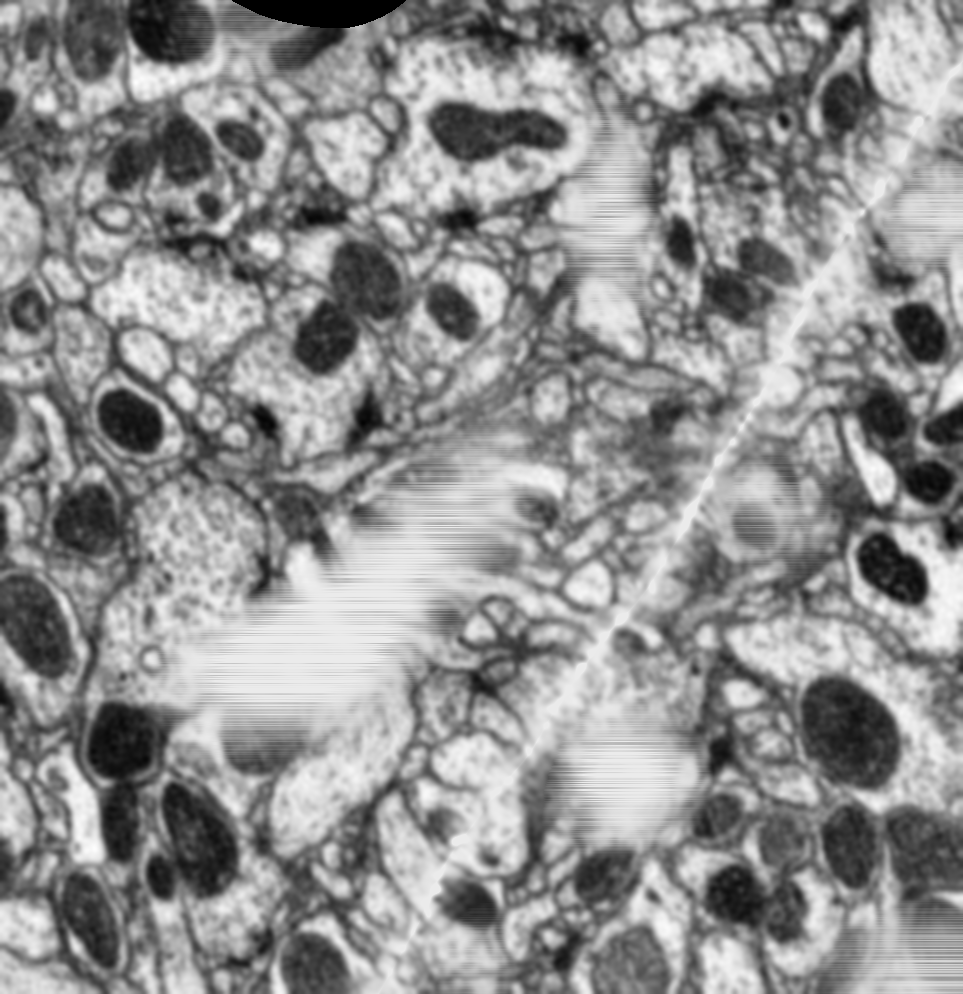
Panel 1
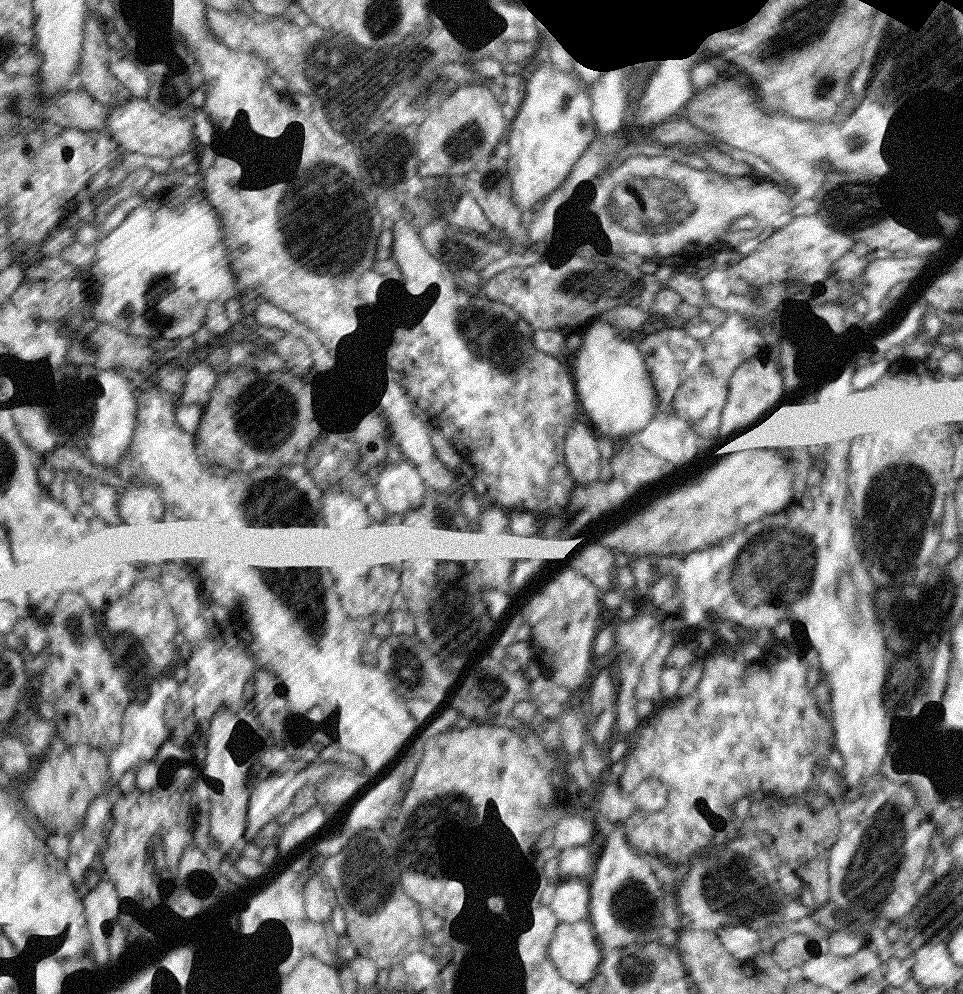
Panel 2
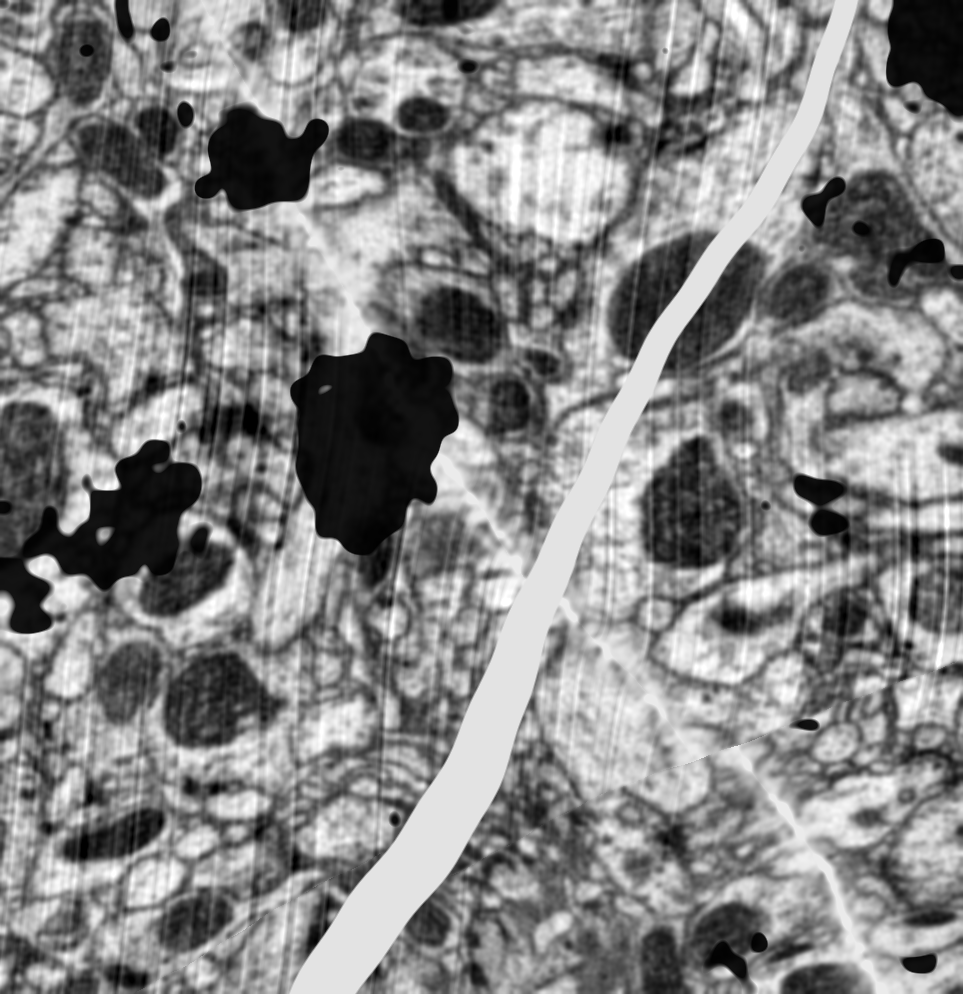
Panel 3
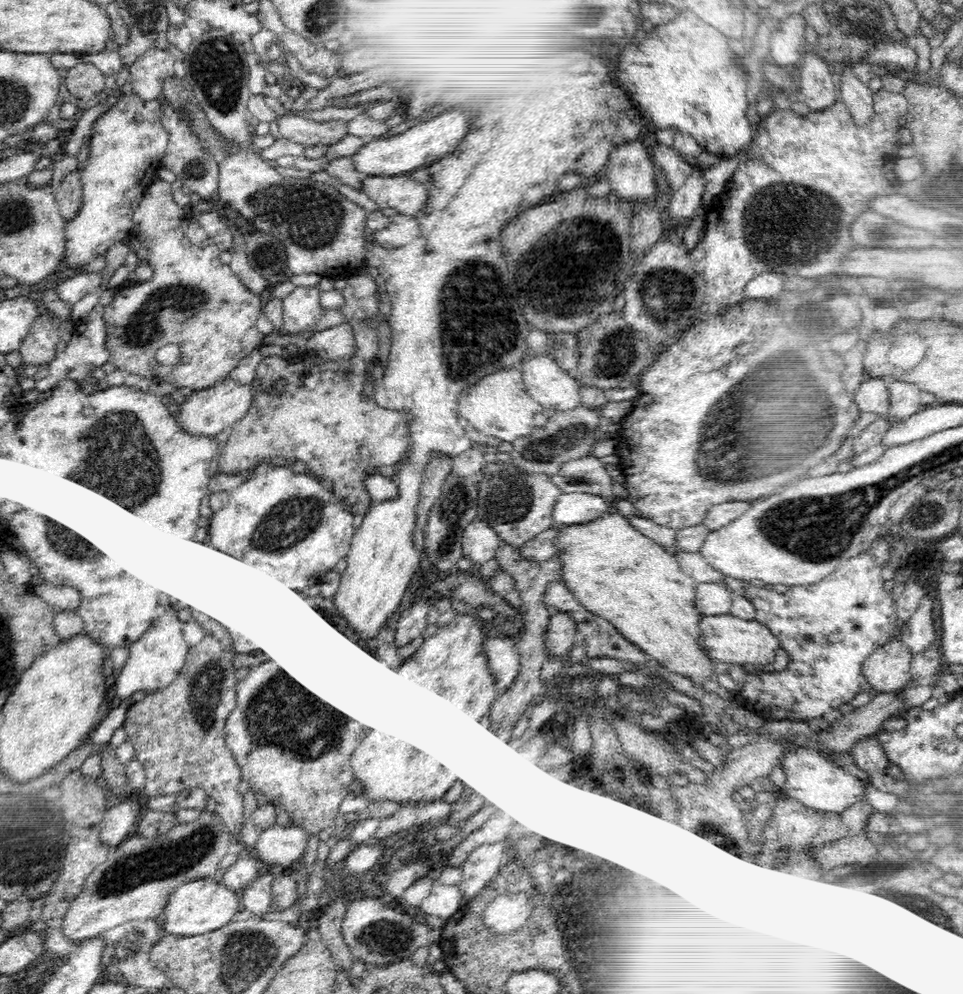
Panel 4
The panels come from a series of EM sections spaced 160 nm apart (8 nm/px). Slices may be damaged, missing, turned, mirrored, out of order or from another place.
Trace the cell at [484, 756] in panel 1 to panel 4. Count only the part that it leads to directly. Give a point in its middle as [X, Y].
[713, 599]

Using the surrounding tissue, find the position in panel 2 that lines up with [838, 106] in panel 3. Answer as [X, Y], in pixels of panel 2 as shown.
[245, 41]

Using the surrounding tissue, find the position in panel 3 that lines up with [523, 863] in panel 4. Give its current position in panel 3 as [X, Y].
[538, 887]

